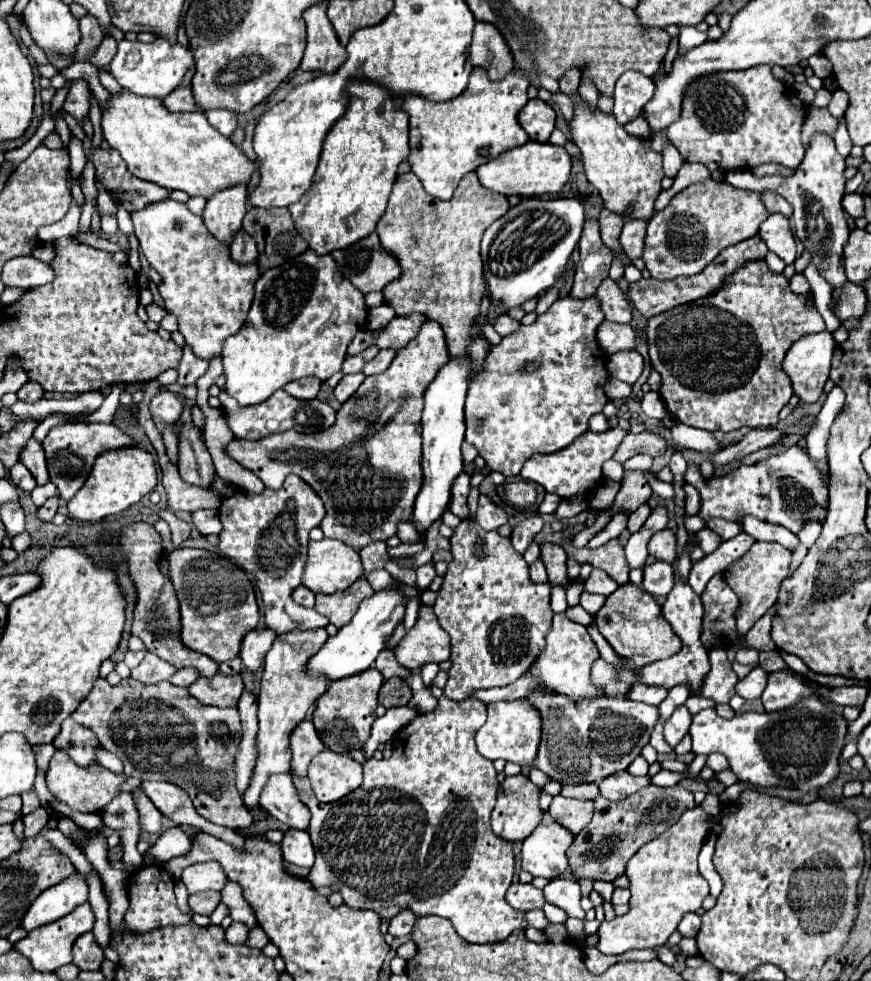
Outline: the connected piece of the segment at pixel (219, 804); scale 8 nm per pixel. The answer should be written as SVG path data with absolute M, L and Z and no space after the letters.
M98 678L94 682L92 692L86 696L86 700L80 702L78 710L72 714L72 718L88 726L96 732L98 740L106 750L116 754L124 762L124 774L130 778L136 778L140 782L144 780L164 780L172 782L180 788L184 788L190 794L190 800L200 816L204 816L208 822L242 830L248 828L254 818L242 804L238 790L236 790L236 772L234 772L234 756L238 752L238 744L242 740L240 730L240 716L236 708L218 708L218 706L204 706L194 696L188 694L186 688L172 686L170 682L162 682L156 686L140 684L132 678L122 680L118 686L110 686L106 680Z

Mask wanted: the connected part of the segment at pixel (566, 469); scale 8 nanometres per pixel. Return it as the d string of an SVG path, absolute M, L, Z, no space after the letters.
M610 428L606 430L606 434L594 434L588 430L586 434L582 434L582 438L578 438L578 442L574 442L574 446L566 446L566 450L560 450L558 454L536 454L534 458L530 458L530 462L522 466L520 476L544 486L546 492L560 498L586 496L602 482L602 464L614 456L624 436L626 430L622 428Z

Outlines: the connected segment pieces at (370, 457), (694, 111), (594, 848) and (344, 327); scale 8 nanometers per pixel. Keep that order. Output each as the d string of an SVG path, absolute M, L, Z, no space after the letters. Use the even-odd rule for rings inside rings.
M426 320L414 340L408 342L402 350L396 352L390 368L378 376L368 376L358 392L342 404L338 410L336 424L318 434L300 434L300 432L280 432L270 434L262 440L238 440L234 438L226 446L226 454L236 460L246 470L254 472L270 490L280 490L288 474L300 476L310 484L316 494L324 500L328 516L324 516L320 528L324 536L338 538L352 548L362 548L374 540L388 540L396 534L400 520L410 520L410 506L422 488L422 426L420 416L424 408L424 392L430 382L436 378L438 370L450 360L446 348L446 336L438 322ZM400 400L396 414L386 414L392 402Z
M752 66L734 72L712 72L694 80L682 98L682 112L676 122L666 128L668 140L678 148L684 162L704 164L714 170L736 170L760 166L764 162L778 162L782 166L798 166L805 149L802 148L800 130L808 106L788 90L788 86L772 76L770 66Z
M646 786L640 792L612 802L602 796L594 800L594 818L592 822L576 836L574 846L568 850L570 870L578 878L592 878L592 880L608 880L626 874L628 860L650 840L662 834L668 826L672 826L686 810L694 808L694 794L684 790L682 786L660 788L660 786Z
M306 250L304 254L284 262L282 266L266 270L256 282L256 294L246 324L238 334L230 336L224 342L222 350L224 376L226 376L224 390L232 398L236 398L240 406L252 406L270 398L284 384L304 376L316 376L322 382L326 382L334 372L342 368L346 348L356 336L356 332L366 328L366 318L368 308L364 304L364 294L358 292L350 284L350 280L342 276L330 254L318 256L312 250Z

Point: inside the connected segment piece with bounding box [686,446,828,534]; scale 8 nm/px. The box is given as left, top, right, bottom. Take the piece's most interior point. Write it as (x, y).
(787, 489)

